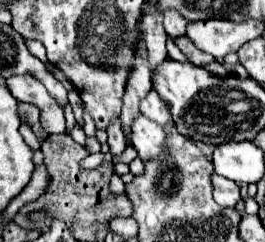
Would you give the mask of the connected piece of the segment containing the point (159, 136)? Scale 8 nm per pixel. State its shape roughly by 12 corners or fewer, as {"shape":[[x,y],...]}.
{"shape":[[138,114],[130,142],[142,160],[164,146],[164,130]]}

